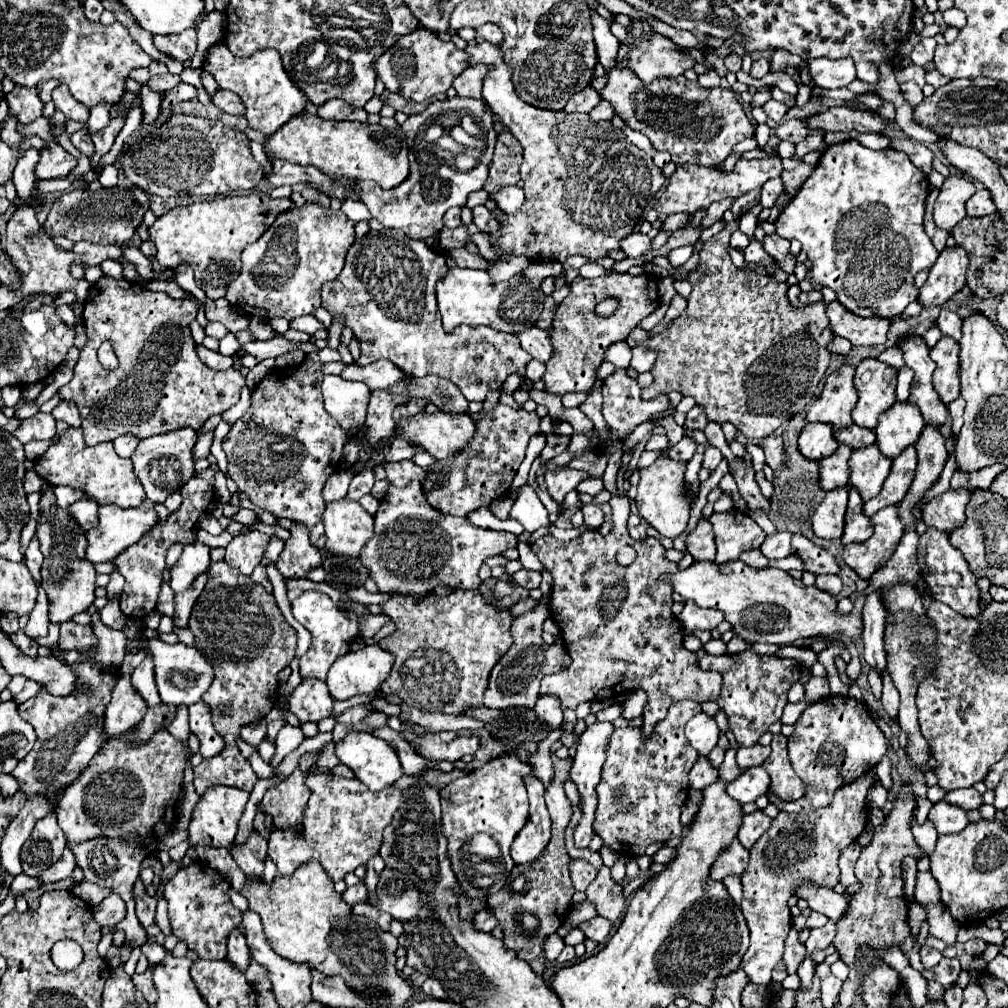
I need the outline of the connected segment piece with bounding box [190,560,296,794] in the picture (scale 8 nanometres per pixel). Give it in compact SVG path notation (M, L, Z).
M224 560L212 562L208 568L208 582L190 616L190 630L196 636L196 648L214 664L216 670L214 682L202 700L212 710L214 728L226 740L226 750L222 754L202 760L194 768L194 788L198 794L204 794L206 788L216 784L252 792L258 776L250 768L250 762L240 754L236 738L242 726L262 718L260 708L274 706L278 698L278 672L292 662L296 650L296 632L284 620L274 596L266 594L258 584L250 588L238 586L238 582L242 582L238 578L246 576L240 576L240 572Z

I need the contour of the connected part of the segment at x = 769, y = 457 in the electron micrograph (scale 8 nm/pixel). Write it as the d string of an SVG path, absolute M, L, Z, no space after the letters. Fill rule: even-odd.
M768 436L762 442L764 454L766 454L766 462L772 470L778 470L782 466L782 462L786 460L784 454L784 446L782 446L782 436Z

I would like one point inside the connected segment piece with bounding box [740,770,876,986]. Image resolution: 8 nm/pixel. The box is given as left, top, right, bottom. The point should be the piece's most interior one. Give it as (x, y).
(797, 847)

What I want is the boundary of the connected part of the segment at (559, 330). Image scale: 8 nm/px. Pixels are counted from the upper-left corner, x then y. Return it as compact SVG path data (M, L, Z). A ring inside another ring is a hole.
M616 274L594 279L577 276L570 284L570 294L558 304L554 314L554 326L550 330L554 354L548 360L548 368L542 378L546 382L546 390L558 396L564 396L566 392L590 390L596 382L596 370L604 360L606 348L618 340L626 340L630 330L650 316L658 306L658 282L652 274ZM604 298L618 298L618 308L608 318L600 318L594 312L596 302L602 302Z

